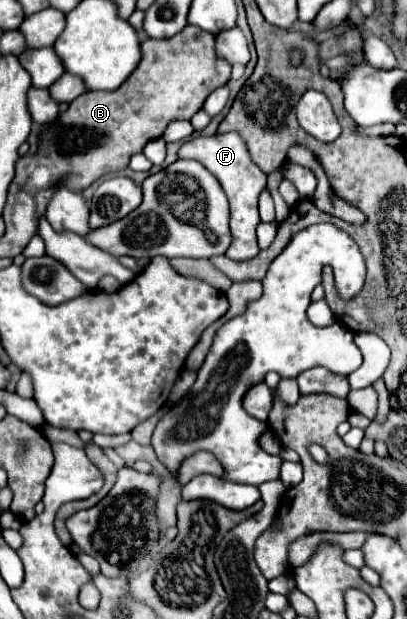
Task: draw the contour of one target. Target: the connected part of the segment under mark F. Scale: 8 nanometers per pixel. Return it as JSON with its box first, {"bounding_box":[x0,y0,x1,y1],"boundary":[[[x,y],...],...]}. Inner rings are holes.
{"bounding_box":[180,133,266,261],"boundary":[[[224,133],[224,135],[212,135],[212,137],[196,137],[186,141],[180,151],[180,159],[194,159],[202,163],[222,185],[228,203],[230,203],[230,231],[232,231],[232,243],[226,251],[226,255],[234,261],[246,261],[258,255],[256,245],[256,227],[260,223],[258,217],[258,195],[266,187],[266,175],[258,169],[258,165],[250,159],[250,153],[246,149],[246,143],[238,133]]]}

